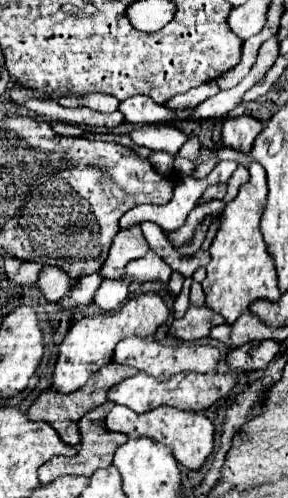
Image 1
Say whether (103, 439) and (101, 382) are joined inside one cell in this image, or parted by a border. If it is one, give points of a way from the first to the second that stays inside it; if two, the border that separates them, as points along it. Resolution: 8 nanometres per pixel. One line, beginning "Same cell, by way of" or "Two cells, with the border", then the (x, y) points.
Two cells, with the border (78, 447), (81, 441), (79, 420), (89, 410), (108, 401)

